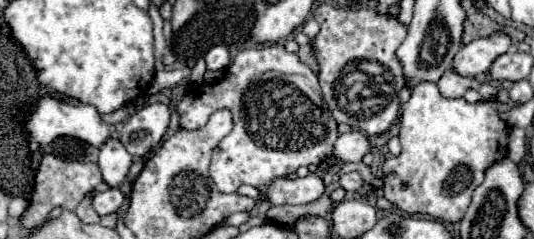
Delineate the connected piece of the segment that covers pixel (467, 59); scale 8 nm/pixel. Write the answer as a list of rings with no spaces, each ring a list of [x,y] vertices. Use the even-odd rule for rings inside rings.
[[[495,31],[489,37],[475,39],[459,49],[453,59],[453,69],[463,77],[477,77],[491,69],[491,63],[507,53],[511,47],[511,37],[503,31]]]

